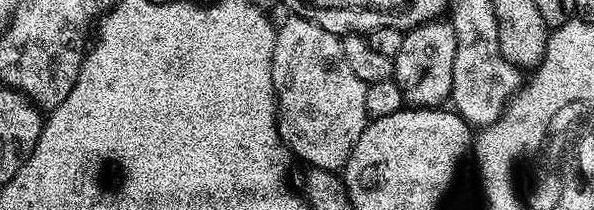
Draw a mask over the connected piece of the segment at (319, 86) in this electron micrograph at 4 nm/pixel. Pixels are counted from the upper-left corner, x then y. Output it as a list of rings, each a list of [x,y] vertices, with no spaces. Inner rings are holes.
[[[286,16],[286,21],[279,25],[277,29],[277,38],[273,48],[273,92],[277,94],[277,132],[281,134],[282,142],[287,146],[288,152],[297,157],[302,157],[306,161],[306,166],[323,168],[334,171],[341,171],[349,164],[355,143],[359,143],[359,135],[363,135],[365,126],[369,124],[371,118],[367,111],[367,91],[365,82],[359,79],[351,67],[347,65],[347,59],[344,58],[343,47],[341,46],[342,38],[335,33],[328,33],[323,27],[319,27],[314,21],[308,21],[302,17]]]

